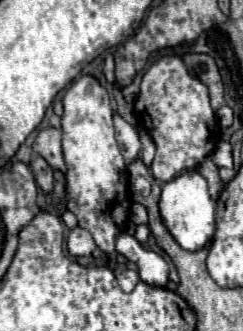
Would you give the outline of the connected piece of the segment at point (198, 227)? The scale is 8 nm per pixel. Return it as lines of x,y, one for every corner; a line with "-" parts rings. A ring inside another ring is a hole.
190,170
176,176
170,182
164,182
158,206
160,206
160,216
162,216
164,226
184,250
190,250
190,252
202,250
212,240
214,230
216,230
216,224
214,224
216,202
210,198
208,184
198,172

